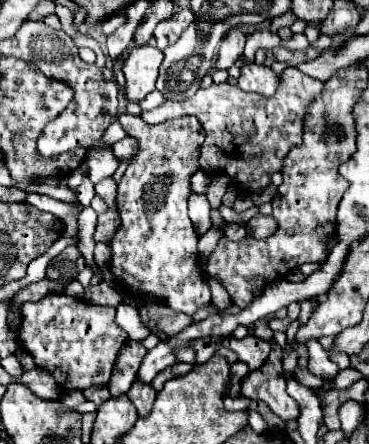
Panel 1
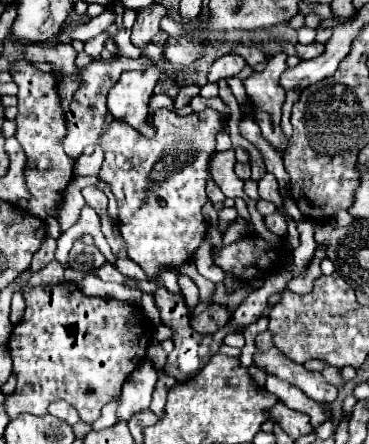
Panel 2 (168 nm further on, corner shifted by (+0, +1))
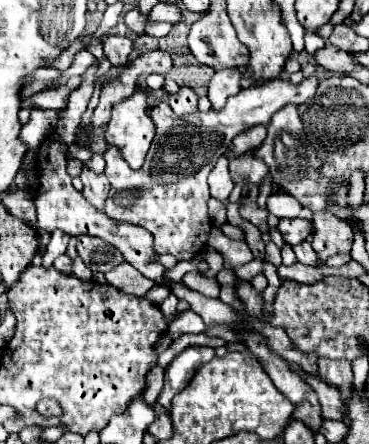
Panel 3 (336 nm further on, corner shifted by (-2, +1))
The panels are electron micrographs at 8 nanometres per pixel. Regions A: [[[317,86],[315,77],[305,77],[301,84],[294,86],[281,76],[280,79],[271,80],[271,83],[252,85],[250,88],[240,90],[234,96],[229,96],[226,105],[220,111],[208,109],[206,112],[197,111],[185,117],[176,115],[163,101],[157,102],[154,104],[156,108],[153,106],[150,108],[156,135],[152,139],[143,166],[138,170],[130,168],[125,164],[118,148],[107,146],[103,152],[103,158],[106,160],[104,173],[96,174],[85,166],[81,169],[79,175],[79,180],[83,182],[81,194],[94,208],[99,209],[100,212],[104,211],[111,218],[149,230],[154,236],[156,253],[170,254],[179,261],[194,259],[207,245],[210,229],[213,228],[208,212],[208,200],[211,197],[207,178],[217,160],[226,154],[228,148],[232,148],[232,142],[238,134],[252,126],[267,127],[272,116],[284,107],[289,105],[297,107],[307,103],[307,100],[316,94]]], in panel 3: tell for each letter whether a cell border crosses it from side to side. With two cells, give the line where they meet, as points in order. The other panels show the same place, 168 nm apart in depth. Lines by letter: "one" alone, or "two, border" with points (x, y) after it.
A: two, border (104, 173), (110, 186), (103, 204), (103, 210)

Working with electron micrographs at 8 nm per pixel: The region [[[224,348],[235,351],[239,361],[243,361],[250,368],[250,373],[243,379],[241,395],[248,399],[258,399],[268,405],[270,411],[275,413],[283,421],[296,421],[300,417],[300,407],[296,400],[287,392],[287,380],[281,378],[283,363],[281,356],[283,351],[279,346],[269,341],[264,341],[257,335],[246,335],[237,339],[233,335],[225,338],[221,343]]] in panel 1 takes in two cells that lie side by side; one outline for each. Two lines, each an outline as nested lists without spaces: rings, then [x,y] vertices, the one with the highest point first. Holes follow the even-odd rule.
[[[231,335],[229,338],[225,338],[221,346],[235,351],[238,360],[246,363],[250,372],[252,372],[266,363],[267,358],[271,356],[274,343],[264,341],[257,335],[246,335],[242,339],[237,339]]]
[[[274,345],[266,363],[243,379],[241,395],[263,401],[272,413],[285,422],[296,421],[301,415],[300,407],[287,392],[287,380],[281,378],[282,354],[281,348]]]

